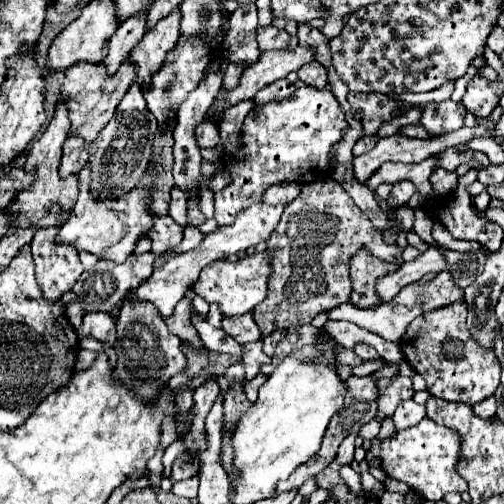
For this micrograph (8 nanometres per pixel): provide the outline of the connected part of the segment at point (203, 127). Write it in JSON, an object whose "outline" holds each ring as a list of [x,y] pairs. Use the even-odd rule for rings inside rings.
{"outline":[[[204,121],[196,127],[196,141],[200,147],[216,147],[218,145],[218,127],[210,121]]]}

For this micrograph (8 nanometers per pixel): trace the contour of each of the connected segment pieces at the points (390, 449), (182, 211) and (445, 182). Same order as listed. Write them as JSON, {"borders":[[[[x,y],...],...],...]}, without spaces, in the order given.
{"borders":[[[[424,417],[414,427],[396,429],[394,435],[388,437],[388,439],[374,437],[372,447],[366,453],[366,461],[378,459],[380,467],[386,471],[388,477],[404,481],[416,493],[420,491],[420,495],[424,499],[438,501],[450,491],[462,493],[462,491],[468,489],[466,481],[462,477],[458,477],[454,473],[454,469],[452,469],[456,465],[456,461],[458,461],[458,451],[460,451],[460,437],[458,437],[458,447],[454,451],[454,435],[458,437],[458,433],[454,433],[452,429],[436,425],[432,419]]],[[[178,187],[172,189],[172,199],[168,205],[168,215],[178,223],[178,225],[186,225],[186,195],[180,193]]],[[[436,167],[430,175],[430,183],[432,183],[432,189],[440,195],[446,195],[446,193],[452,193],[458,185],[458,173],[456,171],[448,171],[444,167]]]]}

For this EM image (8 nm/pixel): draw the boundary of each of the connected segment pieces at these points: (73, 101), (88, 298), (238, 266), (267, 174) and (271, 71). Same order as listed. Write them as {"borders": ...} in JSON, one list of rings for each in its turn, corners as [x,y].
{"borders":[[[[128,57],[124,61],[124,65],[118,67],[116,75],[108,75],[108,71],[104,71],[104,63],[92,67],[90,63],[76,63],[76,67],[70,67],[66,71],[66,81],[60,89],[60,99],[68,101],[68,109],[70,109],[70,121],[72,121],[72,129],[70,133],[76,133],[84,139],[96,139],[96,135],[100,133],[100,129],[104,127],[104,123],[108,123],[108,119],[114,117],[114,109],[120,103],[120,99],[124,97],[124,91],[134,83],[136,77],[136,67],[132,67],[132,59]]],[[[144,253],[140,257],[130,255],[126,263],[114,265],[110,271],[84,271],[72,287],[72,293],[76,293],[76,301],[66,305],[66,317],[74,325],[74,329],[80,329],[82,315],[88,311],[112,311],[112,307],[116,307],[116,303],[120,303],[120,299],[128,295],[128,291],[132,291],[132,287],[138,287],[140,283],[144,283],[144,279],[148,279],[148,275],[152,275],[152,261],[154,253]]],[[[264,249],[260,253],[246,255],[244,259],[238,259],[234,263],[220,259],[212,263],[212,267],[204,267],[192,289],[194,293],[202,295],[206,301],[216,301],[224,315],[242,315],[252,311],[266,297],[266,283],[270,273],[272,267],[268,267],[268,251]]],[[[308,85],[296,89],[294,95],[290,95],[288,99],[278,103],[268,103],[260,107],[254,115],[248,115],[242,127],[242,137],[244,137],[242,149],[230,157],[224,157],[224,165],[232,175],[232,183],[214,195],[214,203],[216,203],[214,217],[218,225],[232,225],[240,211],[248,209],[254,203],[264,201],[264,193],[270,185],[284,183],[284,181],[290,181],[290,183],[294,181],[304,185],[304,183],[314,183],[316,179],[326,179],[332,169],[330,167],[332,147],[344,139],[348,129],[350,125],[346,121],[346,113],[342,111],[334,93],[328,89],[314,89]]],[[[298,45],[296,49],[260,53],[260,59],[244,71],[240,85],[226,97],[228,105],[236,105],[244,99],[254,99],[256,91],[260,91],[264,85],[270,85],[276,79],[282,79],[288,73],[298,71],[304,63],[310,63],[314,59],[316,51],[306,45]]]]}

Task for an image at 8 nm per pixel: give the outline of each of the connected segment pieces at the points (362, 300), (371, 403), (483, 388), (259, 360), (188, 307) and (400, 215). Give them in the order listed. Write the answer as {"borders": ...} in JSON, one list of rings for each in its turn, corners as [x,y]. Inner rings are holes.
{"borders":[[[[364,247],[356,251],[356,255],[352,255],[352,259],[348,261],[348,277],[352,283],[350,303],[362,309],[380,305],[376,303],[376,279],[380,279],[380,275],[390,275],[396,269],[396,263],[384,263],[374,255],[368,255]]],[[[384,365],[380,371],[374,371],[374,373],[370,373],[370,375],[364,375],[364,377],[356,377],[356,375],[354,375],[354,377],[350,377],[350,379],[346,381],[348,393],[346,393],[346,397],[344,397],[344,405],[342,405],[340,411],[332,417],[332,423],[328,425],[328,431],[326,431],[326,435],[324,435],[324,439],[322,439],[320,451],[318,451],[312,459],[308,459],[308,461],[302,463],[300,467],[296,467],[296,471],[294,471],[284,483],[280,483],[280,487],[276,489],[276,493],[290,491],[290,489],[298,489],[308,477],[318,475],[324,467],[328,467],[328,463],[336,457],[336,451],[338,451],[338,445],[342,443],[342,439],[344,439],[346,435],[350,435],[350,433],[358,433],[360,427],[366,425],[366,423],[376,415],[376,383],[378,383],[380,379],[394,377],[396,373],[398,373],[398,371],[396,371],[394,367]]],[[[448,305],[425,313],[408,325],[406,337],[400,341],[408,363],[426,379],[428,391],[446,401],[480,403],[500,385],[500,361],[492,347],[480,347],[466,327],[466,307]]],[[[256,341],[256,343],[246,343],[244,345],[242,361],[246,365],[246,379],[252,379],[260,373],[260,367],[264,363],[270,363],[270,357],[262,351],[262,341]]],[[[184,297],[176,305],[174,313],[168,319],[164,319],[164,323],[170,333],[178,335],[182,341],[188,341],[194,347],[200,347],[200,337],[198,337],[194,325],[190,323],[190,311],[192,311],[192,301],[188,297]]],[[[406,207],[397,209],[397,221],[400,223],[400,231],[410,231],[413,228],[415,211]]]]}

